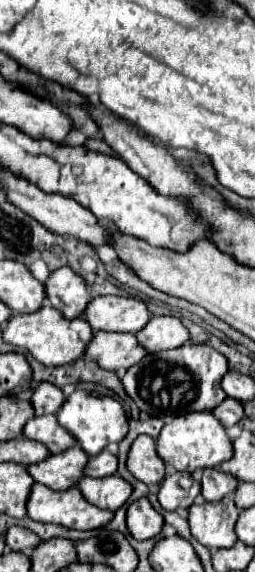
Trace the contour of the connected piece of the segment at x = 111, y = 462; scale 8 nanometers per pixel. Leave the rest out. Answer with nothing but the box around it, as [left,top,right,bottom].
[85,449,117,477]

